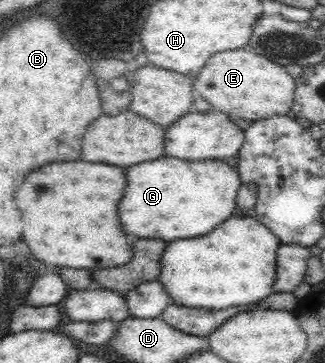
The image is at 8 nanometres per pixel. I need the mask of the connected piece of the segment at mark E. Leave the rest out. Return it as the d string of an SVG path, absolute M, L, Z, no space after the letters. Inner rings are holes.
M241 48L211 55L192 79L192 89L206 99L215 111L225 113L232 119L257 121L273 115L291 114L295 80L281 64Z

